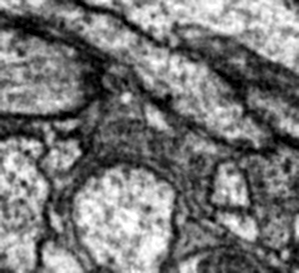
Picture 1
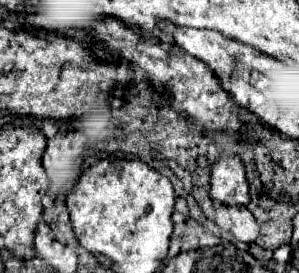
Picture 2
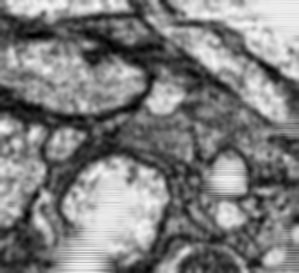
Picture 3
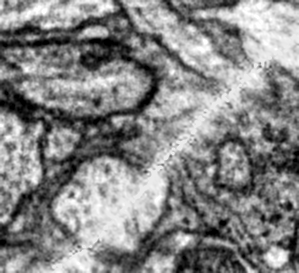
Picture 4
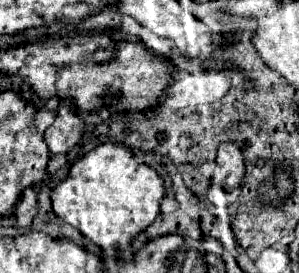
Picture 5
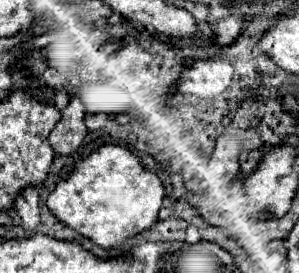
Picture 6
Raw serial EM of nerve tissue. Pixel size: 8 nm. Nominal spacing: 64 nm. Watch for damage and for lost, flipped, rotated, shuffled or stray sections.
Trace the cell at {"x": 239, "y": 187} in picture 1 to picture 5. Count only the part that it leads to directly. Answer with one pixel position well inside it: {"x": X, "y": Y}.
{"x": 230, "y": 167}

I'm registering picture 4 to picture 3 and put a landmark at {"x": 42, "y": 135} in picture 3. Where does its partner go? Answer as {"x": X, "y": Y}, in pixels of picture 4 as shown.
{"x": 37, "y": 139}

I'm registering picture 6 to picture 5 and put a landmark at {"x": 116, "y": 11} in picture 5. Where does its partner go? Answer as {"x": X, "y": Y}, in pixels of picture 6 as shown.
{"x": 112, "y": 6}

